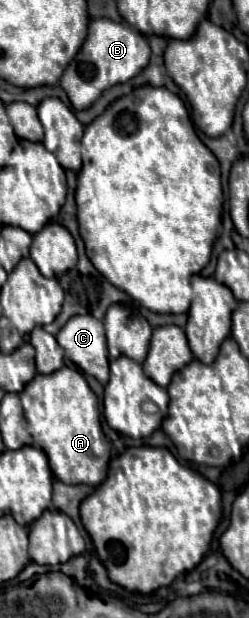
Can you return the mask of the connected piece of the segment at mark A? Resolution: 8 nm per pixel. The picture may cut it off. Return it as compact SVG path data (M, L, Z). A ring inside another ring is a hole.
M62 367L50 375L36 375L20 393L28 433L48 455L50 469L62 483L100 485L107 476L111 460L110 443L100 425L98 397L88 387L78 369Z

